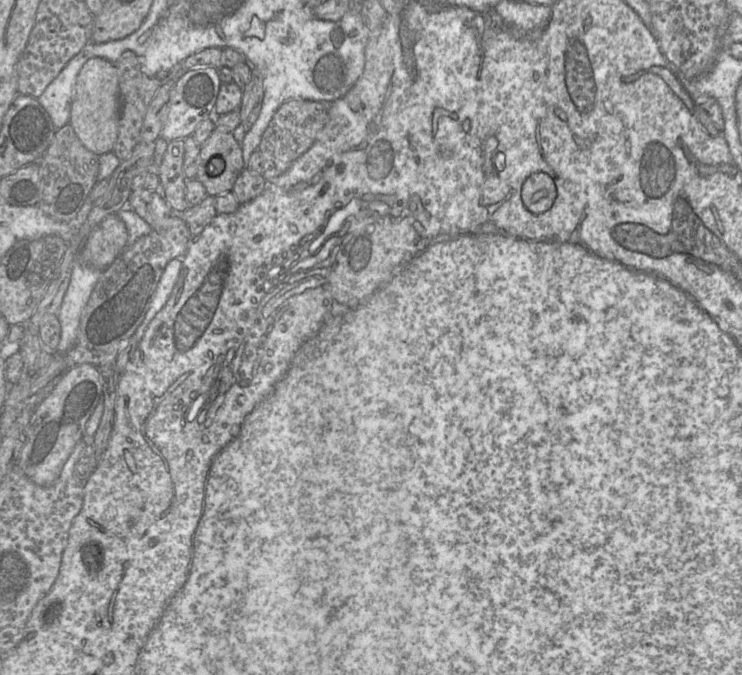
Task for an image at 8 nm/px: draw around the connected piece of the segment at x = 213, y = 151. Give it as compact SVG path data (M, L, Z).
M213 130L207 141L201 146L195 177L203 184L206 193L216 197L231 192L237 177L243 169L242 148L235 140L233 134Z

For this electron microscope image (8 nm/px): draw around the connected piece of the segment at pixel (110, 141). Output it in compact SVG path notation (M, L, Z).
M100 57L89 59L77 75L70 110L71 125L82 144L96 155L112 152L120 118L118 74L114 64Z

